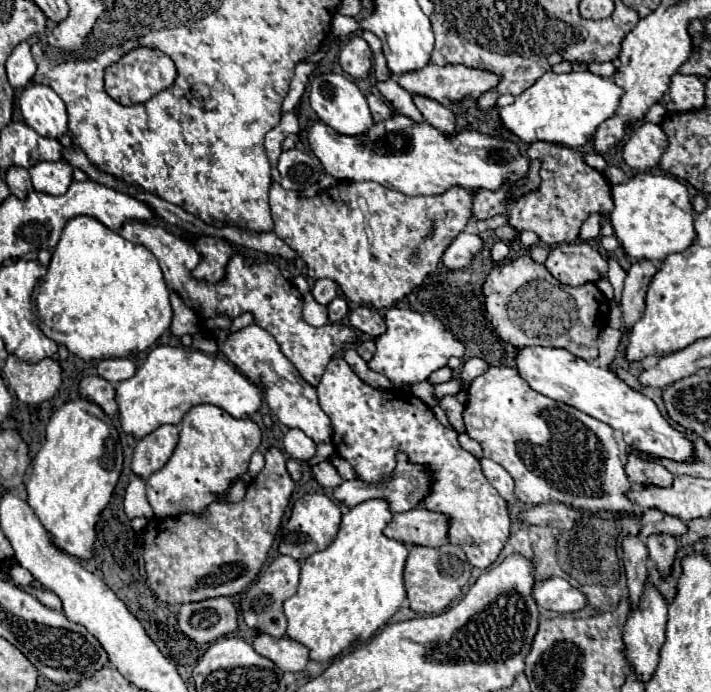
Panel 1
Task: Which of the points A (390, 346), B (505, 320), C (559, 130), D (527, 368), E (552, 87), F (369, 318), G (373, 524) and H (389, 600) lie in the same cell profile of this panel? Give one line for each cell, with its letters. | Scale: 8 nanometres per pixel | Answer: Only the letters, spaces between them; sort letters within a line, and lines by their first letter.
A
B
C E
D
F
G H

